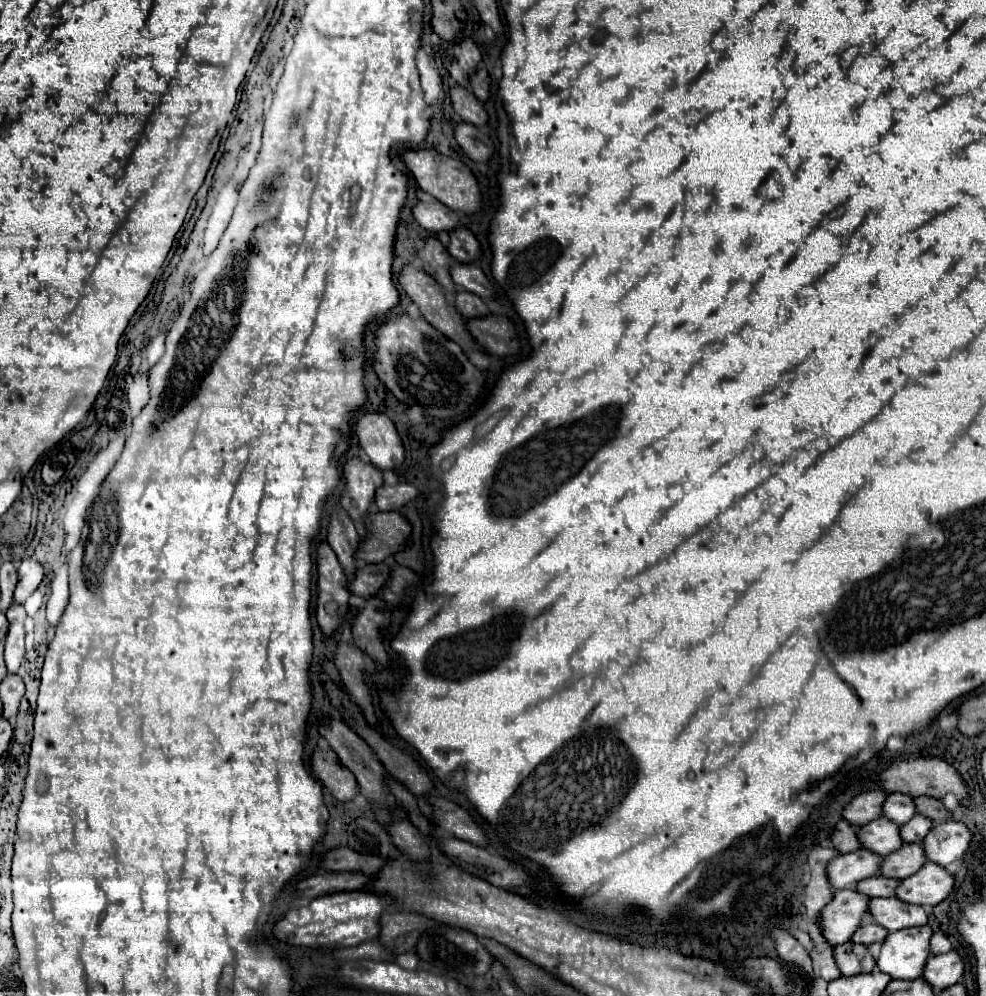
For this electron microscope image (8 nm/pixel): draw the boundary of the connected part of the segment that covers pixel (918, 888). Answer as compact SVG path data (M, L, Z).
M925 862L917 874L899 882L895 896L907 904L935 906L947 898L951 888L953 876L945 868L933 862Z

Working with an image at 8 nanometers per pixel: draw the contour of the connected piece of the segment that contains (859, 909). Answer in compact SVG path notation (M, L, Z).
M837 890L833 902L821 910L819 926L831 946L849 942L851 934L859 928L861 916L869 910L869 898L855 890Z

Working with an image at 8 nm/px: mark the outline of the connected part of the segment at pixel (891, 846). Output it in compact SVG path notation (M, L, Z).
M883 816L857 828L857 834L859 834L861 846L879 856L887 856L903 846L903 840L899 836L899 826L889 822Z

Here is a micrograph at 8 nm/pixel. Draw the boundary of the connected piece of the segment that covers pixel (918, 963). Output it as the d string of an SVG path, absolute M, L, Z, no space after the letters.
M929 926L919 928L907 928L889 932L881 954L877 958L877 968L891 978L903 978L903 980L915 980L921 978L925 962L929 958L929 938L931 938Z

